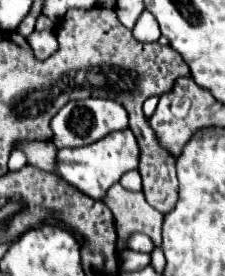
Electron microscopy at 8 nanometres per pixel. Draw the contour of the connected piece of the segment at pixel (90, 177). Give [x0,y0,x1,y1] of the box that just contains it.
[56,128,140,200]

